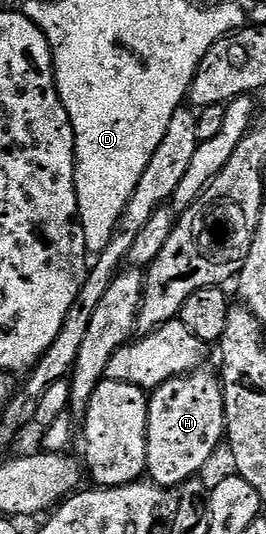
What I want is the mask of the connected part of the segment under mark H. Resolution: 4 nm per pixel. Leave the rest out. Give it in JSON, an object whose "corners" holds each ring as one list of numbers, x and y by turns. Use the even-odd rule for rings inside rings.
{"corners":[[199,370,187,372,184,376,174,376,149,393,146,472,149,479,163,490,174,487,177,489,187,480,195,479,199,475,198,471,213,458,218,443,221,445,226,435,226,411,222,397,222,382,215,373,213,376,212,373,206,371]]}

